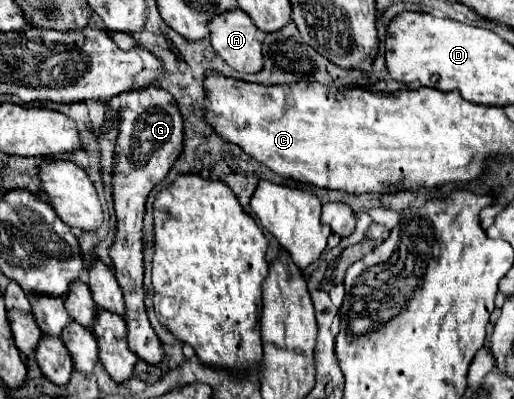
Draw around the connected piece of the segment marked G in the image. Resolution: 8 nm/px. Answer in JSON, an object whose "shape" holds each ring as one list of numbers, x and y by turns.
{"shape":[[148,85,140,91,128,91,116,97,118,99,118,115,120,115,120,135,118,135,118,145,116,145,116,157,114,157,114,209,116,209,116,217,118,217,118,233,116,233,116,241,110,247,110,257,114,261,114,273,118,279,118,285,124,293,124,301,126,301,126,325,128,325,128,347,132,349,132,353,138,355,138,359,150,363,150,365,158,365,164,359,164,347,162,341,158,339,158,335,154,333,148,315,146,315,146,307,144,307,144,289,142,289,142,217,144,217,144,205,148,199,148,193,152,191,154,185,158,185,168,171,172,169,174,161,178,159,178,155,184,149,184,119,180,117,180,109,176,109,176,99,160,89,158,85]]}

